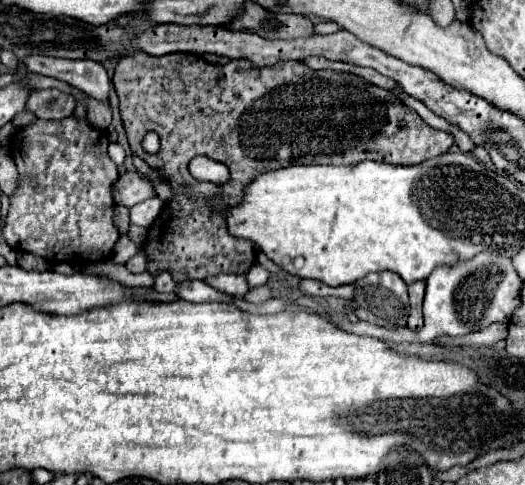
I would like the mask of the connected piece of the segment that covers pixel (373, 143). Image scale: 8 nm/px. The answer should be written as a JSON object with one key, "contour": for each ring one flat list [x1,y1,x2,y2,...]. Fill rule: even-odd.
{"contour":[[136,52,118,62,112,82,120,98,120,112,132,152,152,168,158,168,174,188,174,200,164,206,162,216,148,230,146,252,152,274,158,272,158,268,166,268,176,280,204,280,220,272,246,274,256,260,252,242,232,236,226,228,224,216,220,216,220,212,206,202,206,196,222,194,228,206,238,206,244,198,244,188,256,176,270,170,292,164,356,166,364,160,412,166,448,152,454,144,454,138,448,132,430,128,414,110,394,96,394,92,386,92,384,88,378,88,354,74,310,70,300,62,278,62,266,68,252,68,248,60,230,60,228,64,220,66,204,62,202,56,188,52,166,54,162,58],[150,130,160,136,160,150,154,156,146,154,140,146,144,134],[196,156,206,156,226,164,230,170,230,180,224,186,218,186,214,182,200,182,192,178,188,172,188,162]]}

